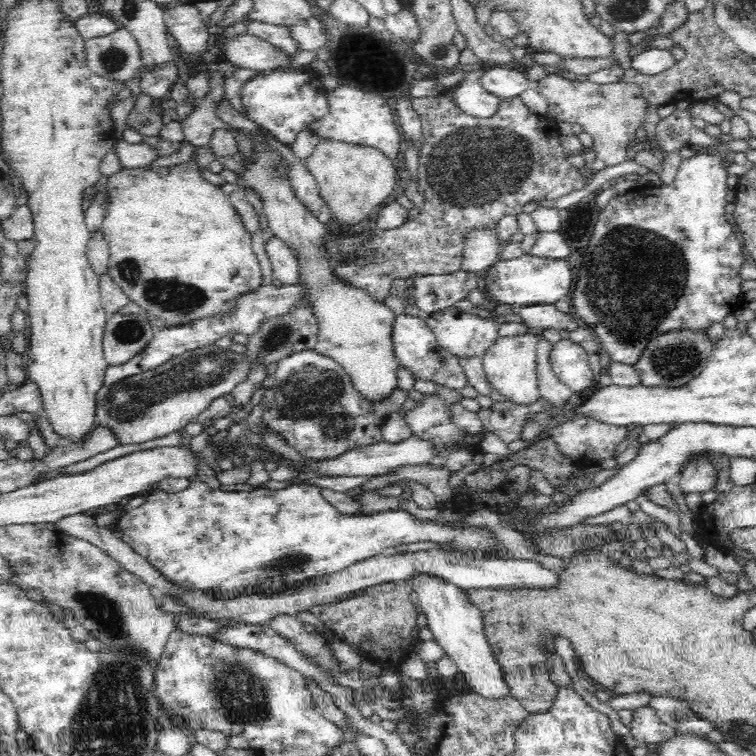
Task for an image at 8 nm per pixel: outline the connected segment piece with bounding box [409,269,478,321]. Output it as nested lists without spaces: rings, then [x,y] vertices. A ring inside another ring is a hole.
[[[458,270],[447,275],[417,275],[410,298],[420,310],[417,317],[426,321],[438,312],[453,308],[477,287],[475,273]]]

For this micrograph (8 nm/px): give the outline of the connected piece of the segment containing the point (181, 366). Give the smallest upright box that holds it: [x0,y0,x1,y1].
[96,344,250,446]

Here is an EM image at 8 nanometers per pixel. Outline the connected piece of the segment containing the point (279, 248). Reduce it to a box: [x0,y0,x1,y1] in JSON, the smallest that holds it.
[265,236,299,285]

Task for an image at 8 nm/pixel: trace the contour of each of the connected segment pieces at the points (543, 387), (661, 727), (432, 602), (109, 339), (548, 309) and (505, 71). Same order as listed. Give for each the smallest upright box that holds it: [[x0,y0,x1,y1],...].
[[536,337,573,409],[629,706,691,744],[408,574,509,698],[105,314,154,367],[518,304,584,332],[478,65,534,99]]

